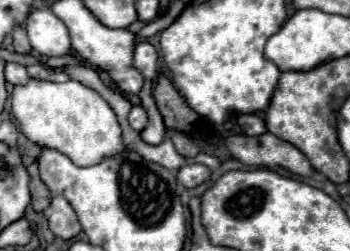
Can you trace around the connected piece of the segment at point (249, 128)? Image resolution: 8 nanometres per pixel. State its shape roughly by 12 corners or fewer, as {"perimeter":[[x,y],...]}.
{"perimeter":[[252,113],[236,117],[244,135],[256,137],[266,131],[264,121]]}

